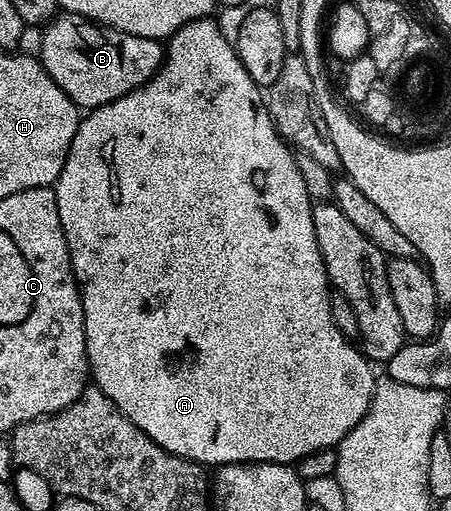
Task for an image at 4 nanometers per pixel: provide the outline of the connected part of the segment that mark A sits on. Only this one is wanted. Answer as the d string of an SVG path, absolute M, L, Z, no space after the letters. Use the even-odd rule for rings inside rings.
M201 17L199 21L188 23L180 27L172 34L164 45L164 56L162 65L154 72L154 77L148 84L142 85L139 89L133 89L128 95L116 99L107 105L101 105L89 110L79 120L76 127L76 135L72 135L72 147L68 147L68 155L64 159L64 167L60 171L57 181L52 186L56 195L56 207L60 211L60 227L64 227L64 235L70 252L70 269L78 281L78 294L82 296L82 310L84 311L84 335L86 336L86 359L90 363L90 377L93 384L120 407L120 411L148 439L155 441L164 451L168 451L177 457L183 457L189 461L196 461L203 467L217 467L219 465L235 465L236 463L280 463L281 465L294 465L321 449L333 449L342 442L344 435L364 419L368 407L372 403L372 395L376 384L374 377L375 366L371 364L365 353L351 338L344 336L340 327L332 319L332 307L330 306L330 294L332 286L326 278L326 268L320 247L316 243L316 231L312 227L312 211L314 205L308 195L308 187L304 187L304 179L300 176L300 167L295 150L286 144L286 140L278 133L274 126L274 120L270 112L266 110L263 90L244 71L244 63L240 63L238 52L234 50L233 44L220 31L217 20L210 17Z

